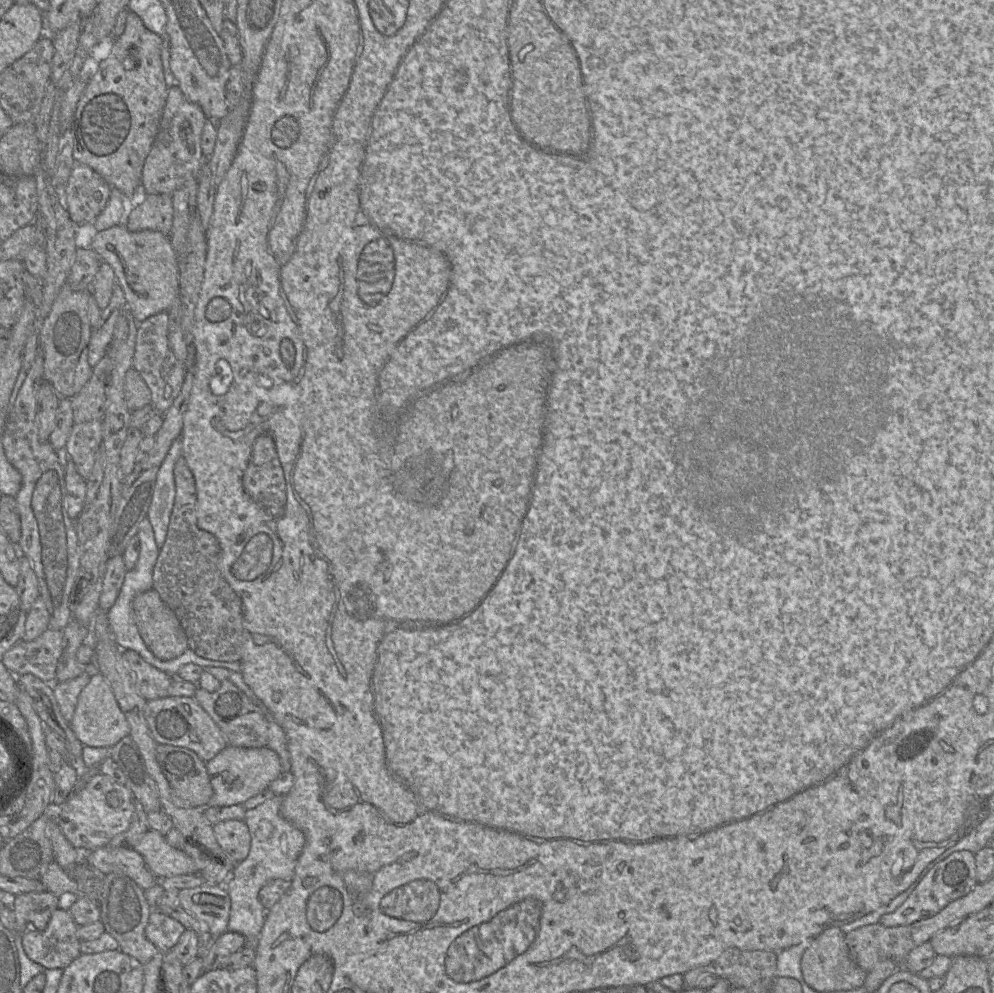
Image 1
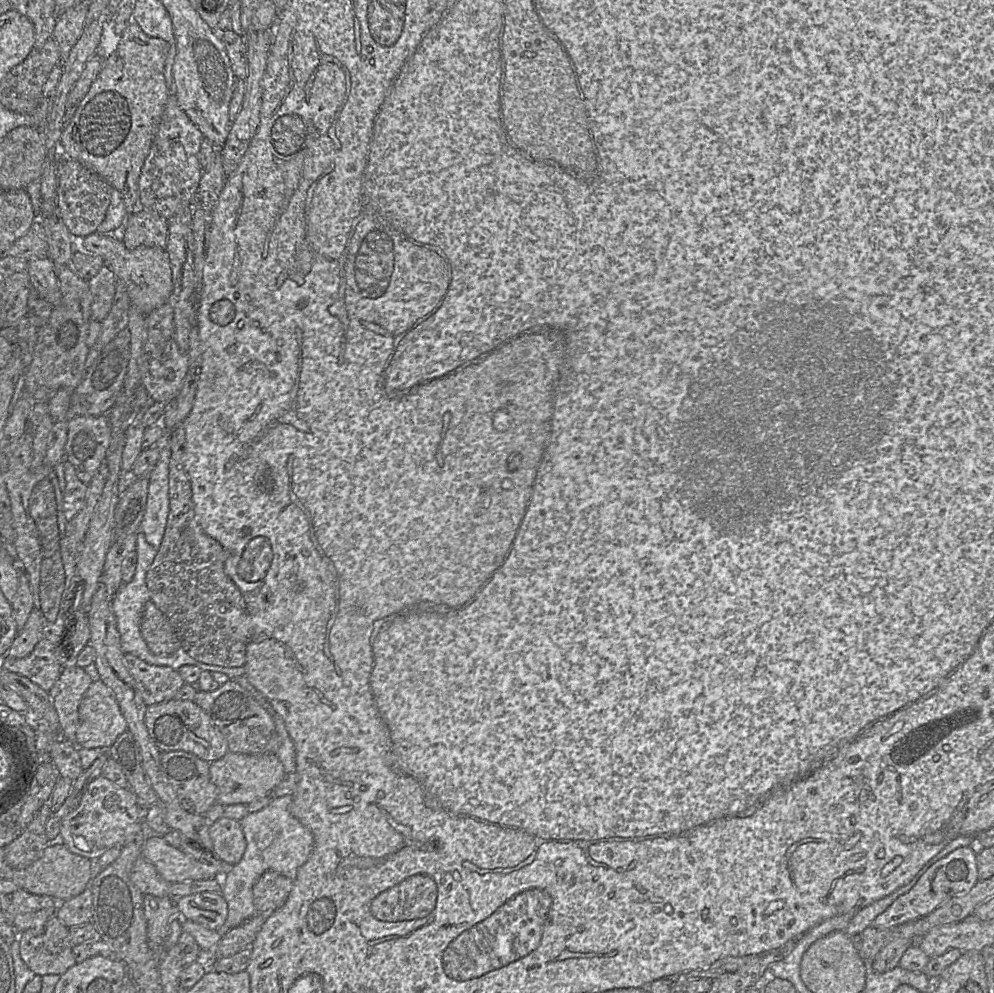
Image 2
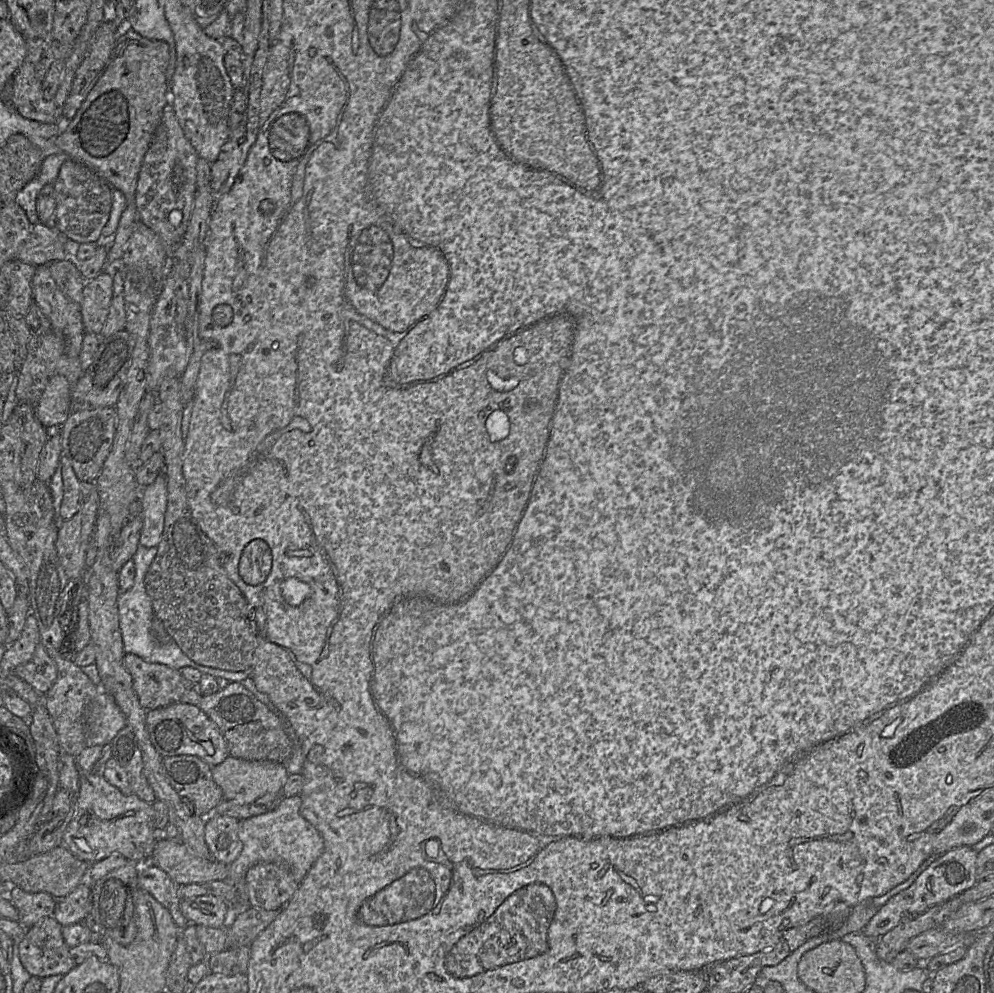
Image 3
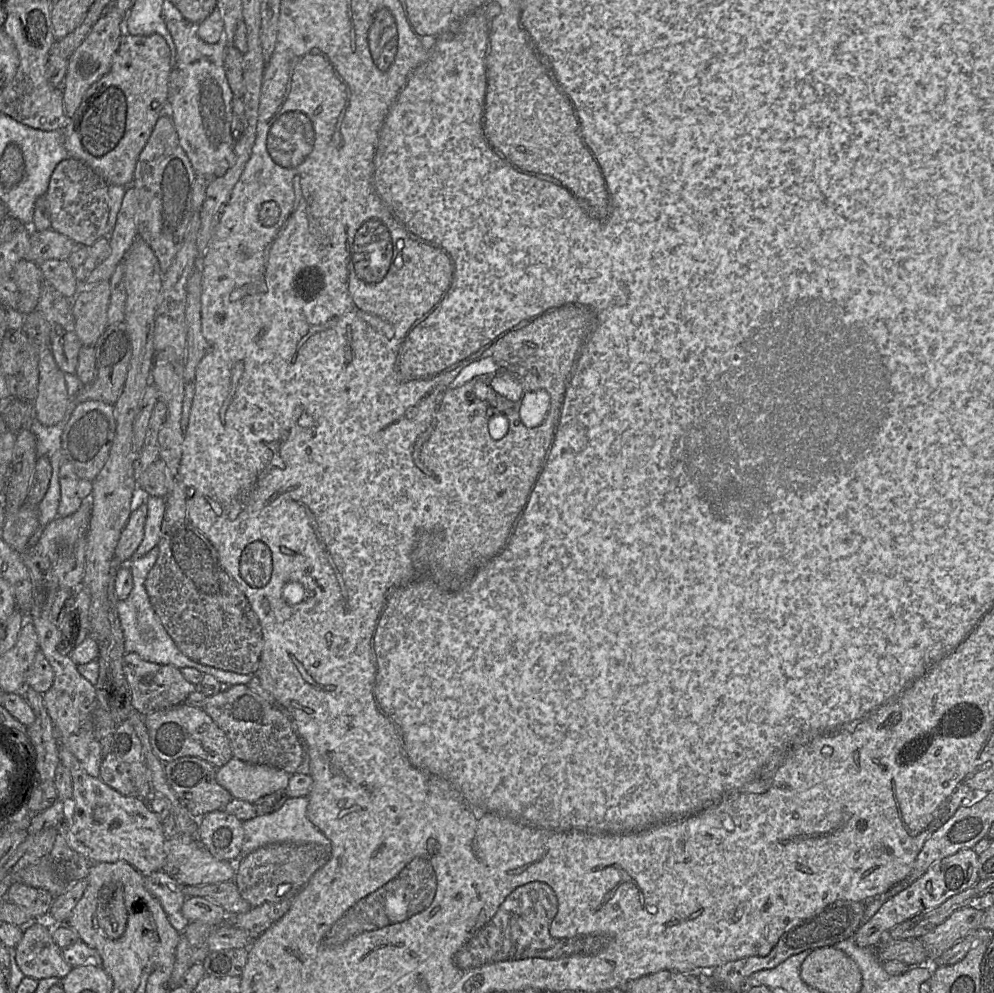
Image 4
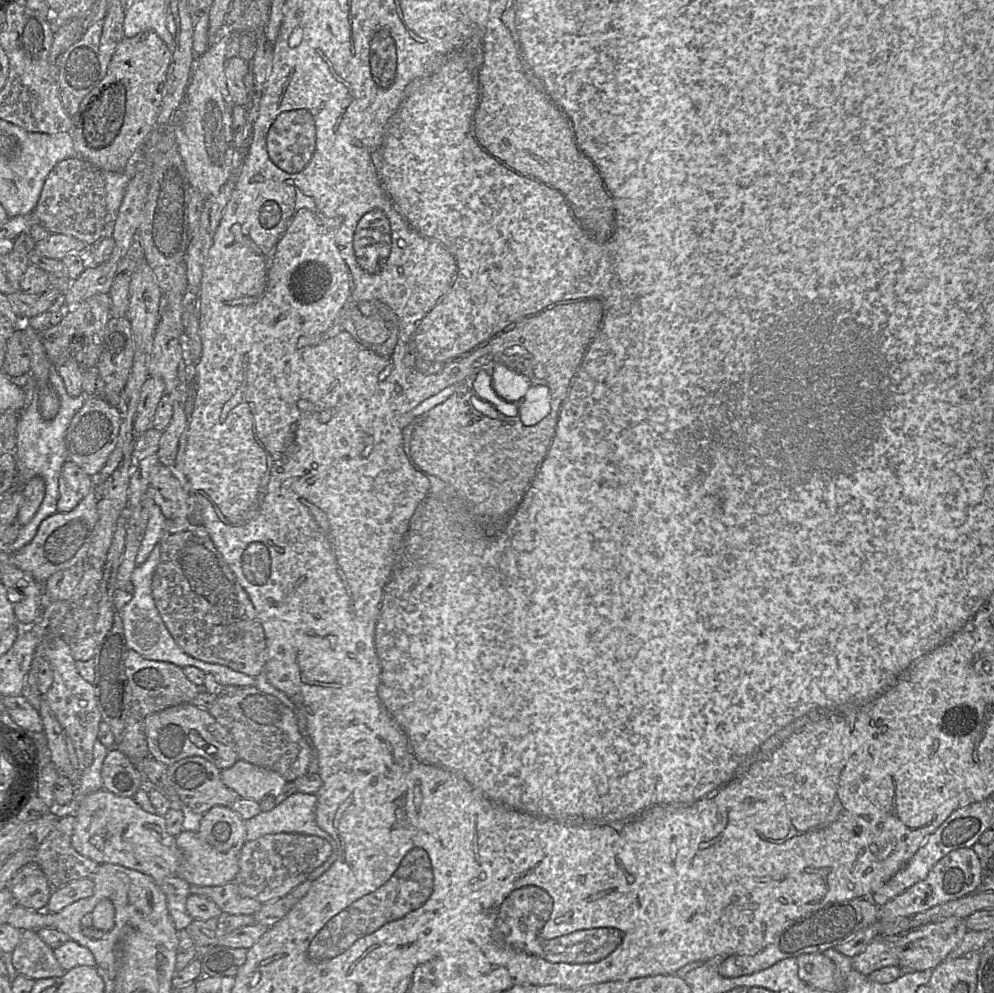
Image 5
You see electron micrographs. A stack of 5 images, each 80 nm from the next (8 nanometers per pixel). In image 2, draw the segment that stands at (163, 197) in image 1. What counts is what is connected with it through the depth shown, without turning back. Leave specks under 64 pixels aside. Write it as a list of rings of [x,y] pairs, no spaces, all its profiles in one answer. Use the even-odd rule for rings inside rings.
[[[138,209],[130,213],[120,238],[129,250],[140,246],[166,249],[169,221],[155,212]]]

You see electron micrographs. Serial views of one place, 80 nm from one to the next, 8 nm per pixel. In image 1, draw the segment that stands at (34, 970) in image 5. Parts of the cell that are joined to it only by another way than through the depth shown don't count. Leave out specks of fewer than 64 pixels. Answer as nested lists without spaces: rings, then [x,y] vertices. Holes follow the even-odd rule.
[[[56,909],[44,930],[27,930],[22,934],[21,943],[30,960],[40,964],[45,969],[64,969],[80,953],[80,940],[76,935],[78,925],[67,909]]]

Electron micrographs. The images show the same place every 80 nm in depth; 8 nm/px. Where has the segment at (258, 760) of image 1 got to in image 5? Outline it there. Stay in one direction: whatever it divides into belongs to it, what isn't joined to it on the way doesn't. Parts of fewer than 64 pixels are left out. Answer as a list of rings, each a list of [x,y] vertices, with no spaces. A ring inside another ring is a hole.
[[[238,760],[232,767],[221,770],[221,780],[240,798],[258,803],[268,796],[277,797],[287,783],[277,772],[244,760]]]

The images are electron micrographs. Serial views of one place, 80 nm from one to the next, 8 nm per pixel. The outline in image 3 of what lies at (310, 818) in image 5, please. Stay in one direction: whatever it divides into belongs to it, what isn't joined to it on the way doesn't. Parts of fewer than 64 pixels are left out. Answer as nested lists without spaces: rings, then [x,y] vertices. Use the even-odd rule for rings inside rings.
[[[299,795],[284,798],[279,806],[267,813],[251,816],[248,819],[239,821],[239,830],[238,835],[239,839],[243,844],[242,851],[238,858],[229,865],[229,874],[226,880],[217,880],[217,881],[229,881],[235,890],[236,890],[236,900],[235,903],[229,905],[229,915],[236,916],[237,914],[245,911],[251,905],[249,902],[249,896],[246,887],[246,874],[248,870],[259,862],[275,862],[275,863],[285,863],[290,872],[293,875],[294,880],[300,884],[312,865],[320,857],[324,849],[324,842],[320,833],[316,828],[310,824],[306,819],[304,819],[300,814],[300,807],[302,804],[302,799]]]

